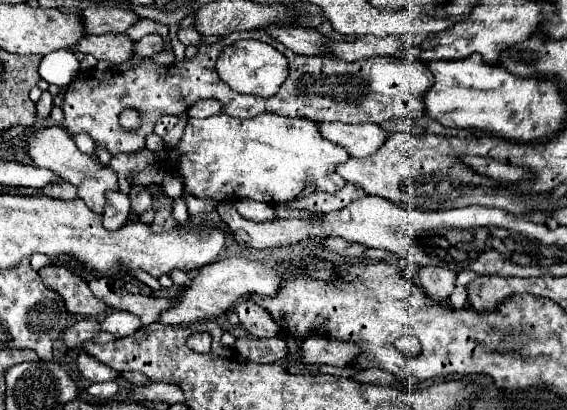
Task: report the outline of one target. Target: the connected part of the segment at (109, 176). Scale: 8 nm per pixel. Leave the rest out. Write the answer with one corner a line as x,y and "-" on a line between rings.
42,126
42,128
34,130
32,134
26,136
24,150
32,158
34,166
48,168
54,174
58,174
60,178
64,178
70,184
74,184
76,190
78,190
78,198
82,198
86,202
86,206
90,210
94,210
96,214
104,212
106,194
110,190
118,190
118,176
116,176
116,172
108,164
100,164
96,160
96,156
80,152
76,148
76,144
74,144
72,134
66,128
62,128
62,126

